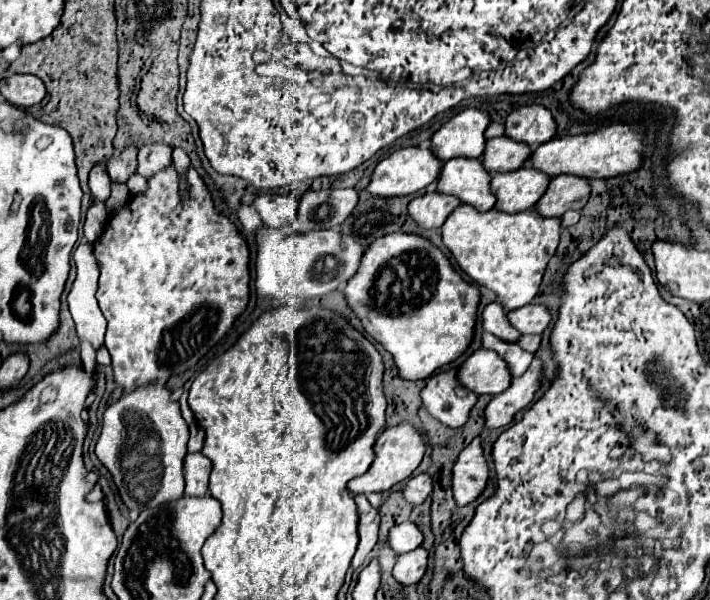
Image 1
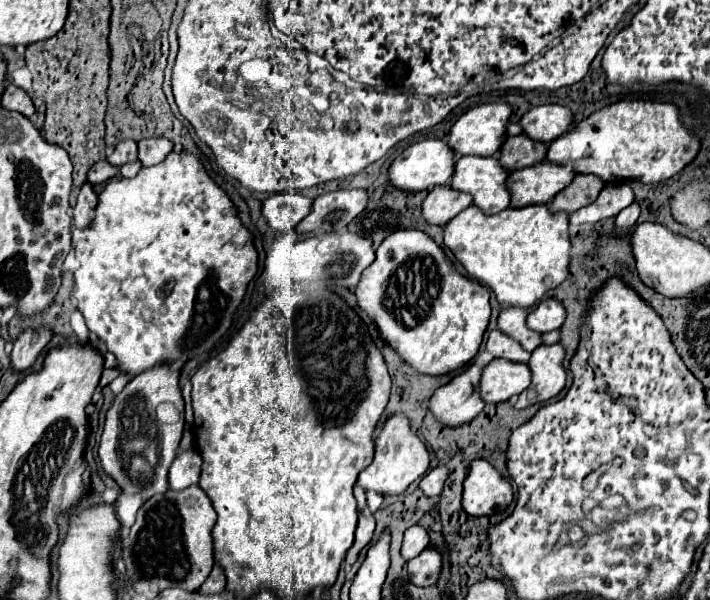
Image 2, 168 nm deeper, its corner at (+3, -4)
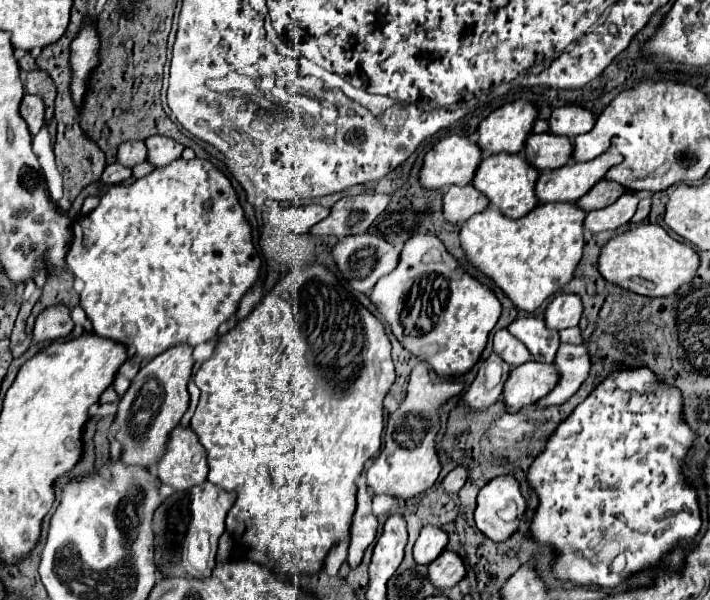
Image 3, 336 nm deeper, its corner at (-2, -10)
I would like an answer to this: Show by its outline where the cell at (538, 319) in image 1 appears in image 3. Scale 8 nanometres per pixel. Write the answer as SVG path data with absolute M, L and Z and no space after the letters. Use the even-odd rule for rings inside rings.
M559 293L545 311L545 323L549 329L561 331L561 329L579 325L581 313L583 313L583 303L579 295Z

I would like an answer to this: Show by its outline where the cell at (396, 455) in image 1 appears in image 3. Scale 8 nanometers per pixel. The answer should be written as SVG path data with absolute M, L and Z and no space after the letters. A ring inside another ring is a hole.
M417 363L409 375L407 395L399 409L389 415L383 451L367 467L367 485L373 493L389 493L399 499L409 499L435 485L441 463L435 447L435 437L441 429L439 409L453 397L461 395L463 381L433 381L429 367Z

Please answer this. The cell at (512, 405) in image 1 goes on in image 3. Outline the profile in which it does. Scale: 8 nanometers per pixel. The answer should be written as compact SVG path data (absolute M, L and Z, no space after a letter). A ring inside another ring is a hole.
M561 345L553 365L557 367L557 371L561 375L561 381L549 395L545 395L545 399L541 399L537 403L539 407L561 405L581 387L581 383L589 375L589 367L591 367L589 351L585 345Z

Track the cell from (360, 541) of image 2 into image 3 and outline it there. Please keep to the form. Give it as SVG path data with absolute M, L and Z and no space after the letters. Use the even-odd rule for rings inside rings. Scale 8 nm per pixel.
M361 485L357 491L357 511L353 515L349 531L351 531L351 545L347 563L351 565L351 569L355 569L363 559L363 551L375 539L377 533L377 519L371 513L371 491L367 485Z

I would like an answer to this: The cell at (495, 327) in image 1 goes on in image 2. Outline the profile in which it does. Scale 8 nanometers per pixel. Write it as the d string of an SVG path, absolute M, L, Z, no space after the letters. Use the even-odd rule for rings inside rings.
M520 307L502 309L498 315L498 329L514 337L526 351L534 351L540 345L540 333L532 333L532 329L526 327L526 311Z

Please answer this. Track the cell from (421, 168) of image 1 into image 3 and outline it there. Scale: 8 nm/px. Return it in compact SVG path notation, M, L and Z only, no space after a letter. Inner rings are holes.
M449 135L425 155L419 181L425 189L469 185L481 163L481 155L483 151L469 137Z

